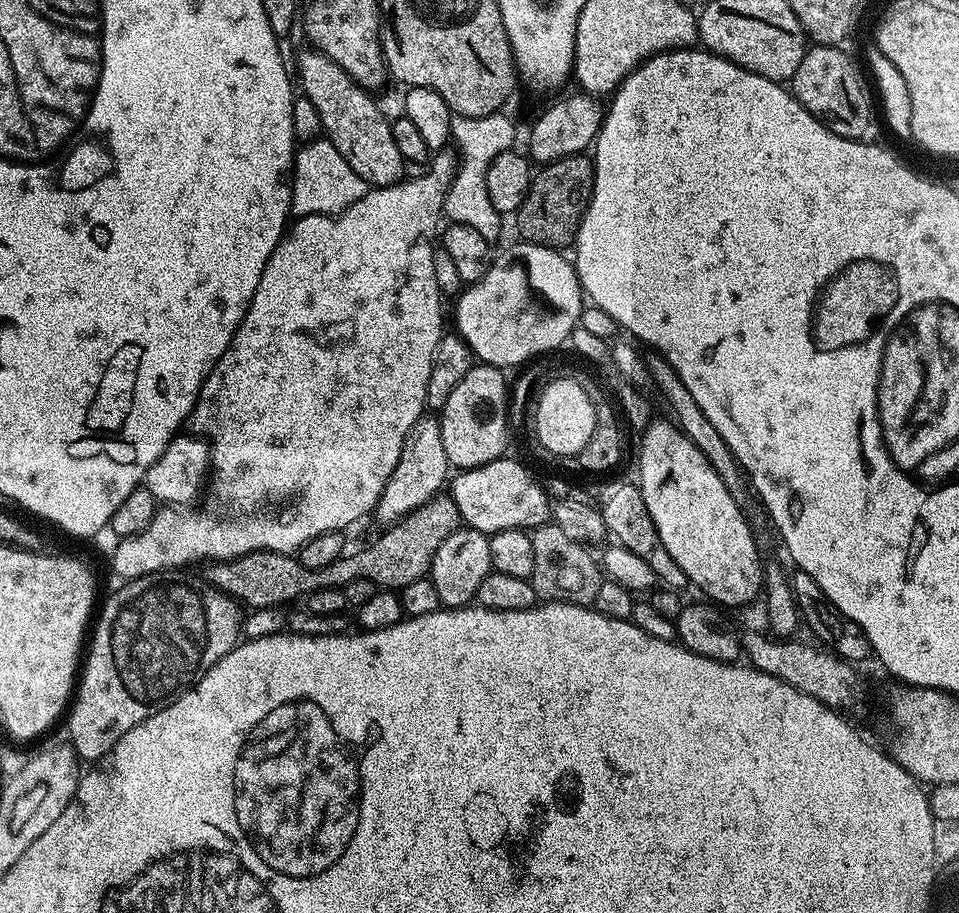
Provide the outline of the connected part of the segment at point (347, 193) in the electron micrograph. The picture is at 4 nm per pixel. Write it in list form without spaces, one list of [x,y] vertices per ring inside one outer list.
[[[312,138],[304,144],[305,148],[295,153],[294,167],[292,169],[292,212],[297,217],[302,216],[337,216],[339,212],[345,212],[358,198],[365,196],[370,190],[368,181],[363,180],[352,169],[350,162],[341,154],[331,140],[327,138]]]

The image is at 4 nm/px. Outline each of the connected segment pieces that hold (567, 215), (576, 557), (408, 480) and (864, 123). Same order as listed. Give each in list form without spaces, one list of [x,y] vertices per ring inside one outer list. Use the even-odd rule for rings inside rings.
[[[587,155],[567,156],[545,164],[533,175],[524,195],[520,208],[514,214],[514,220],[520,227],[525,241],[530,244],[541,244],[547,248],[563,249],[563,244],[571,245],[576,238],[576,227],[586,207],[586,197],[592,191],[592,170],[594,167]]]
[[[554,522],[540,524],[531,529],[530,535],[534,546],[534,570],[530,579],[537,597],[553,604],[595,605],[602,568],[584,549],[587,547]]]
[[[425,414],[410,426],[410,434],[406,434],[406,442],[402,442],[402,454],[398,458],[398,466],[394,466],[394,474],[386,482],[386,486],[377,501],[374,516],[386,522],[399,521],[400,517],[413,512],[418,506],[427,504],[433,496],[445,487],[450,476],[450,465],[446,458],[446,446],[442,446],[442,430],[439,419],[435,415]]]
[[[840,46],[809,47],[792,76],[790,91],[814,119],[821,120],[834,134],[854,140],[863,137],[872,124],[874,92],[865,69],[860,69],[844,50]]]

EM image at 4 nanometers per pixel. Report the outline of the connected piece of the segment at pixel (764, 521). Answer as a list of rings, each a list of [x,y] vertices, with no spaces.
[[[659,354],[649,355],[646,360],[646,367],[651,379],[653,381],[656,379],[657,386],[660,387],[661,392],[668,399],[669,406],[676,414],[677,420],[675,419],[675,421],[678,423],[680,430],[691,438],[694,446],[698,446],[698,450],[702,450],[702,454],[706,454],[710,466],[714,466],[714,470],[722,478],[726,490],[730,490],[734,502],[742,510],[744,517],[748,519],[748,525],[752,531],[752,537],[756,539],[756,548],[760,552],[764,570],[762,601],[764,600],[764,616],[768,619],[769,630],[767,629],[767,631],[776,638],[795,637],[792,635],[795,634],[796,627],[801,627],[802,624],[800,607],[796,604],[796,599],[792,593],[792,581],[789,573],[787,571],[784,573],[784,568],[780,565],[779,558],[776,557],[776,548],[772,545],[774,525],[768,519],[768,512],[764,509],[763,502],[756,495],[744,469],[734,458],[730,446],[726,446],[726,442],[722,442],[722,434],[718,434],[718,430],[714,430],[710,418],[706,418],[706,414],[702,414],[702,410],[698,410],[698,402],[694,402],[694,398],[690,398],[690,390],[686,390],[686,386],[682,386],[682,380],[678,378],[676,371]]]

